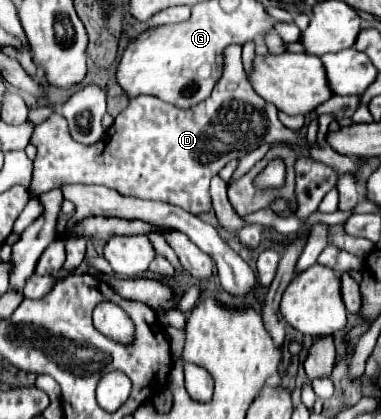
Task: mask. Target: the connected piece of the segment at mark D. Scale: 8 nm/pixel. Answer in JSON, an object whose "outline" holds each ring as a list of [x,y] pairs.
{"outline":[[[231,45],[225,49],[223,75],[217,81],[217,85],[213,87],[213,93],[203,103],[199,103],[187,111],[171,107],[155,97],[141,95],[139,99],[129,101],[125,111],[121,111],[119,117],[115,117],[111,131],[107,131],[95,145],[89,145],[89,147],[75,143],[71,139],[71,135],[67,131],[67,121],[63,119],[63,115],[51,113],[43,123],[39,123],[35,127],[29,143],[37,147],[37,157],[33,160],[33,178],[31,187],[29,187],[31,193],[38,193],[34,194],[35,196],[63,187],[63,185],[69,185],[69,183],[101,183],[101,185],[107,185],[107,187],[119,191],[121,195],[171,203],[185,211],[191,211],[193,215],[199,215],[199,213],[211,209],[209,181],[213,179],[213,175],[217,175],[229,161],[251,153],[253,149],[257,149],[263,143],[269,143],[269,145],[285,143],[291,147],[309,149],[311,159],[323,161],[323,163],[335,167],[335,171],[339,171],[339,175],[349,173],[349,171],[357,173],[359,187],[361,189],[365,187],[365,175],[357,169],[357,165],[355,165],[355,161],[351,161],[351,157],[339,155],[337,151],[331,151],[331,147],[327,147],[327,145],[317,145],[317,143],[309,145],[305,127],[301,127],[299,131],[285,127],[277,117],[277,109],[271,107],[269,103],[267,103],[267,113],[265,113],[265,101],[251,89],[251,85],[247,81],[247,73],[241,63],[241,47],[239,45]]]}

